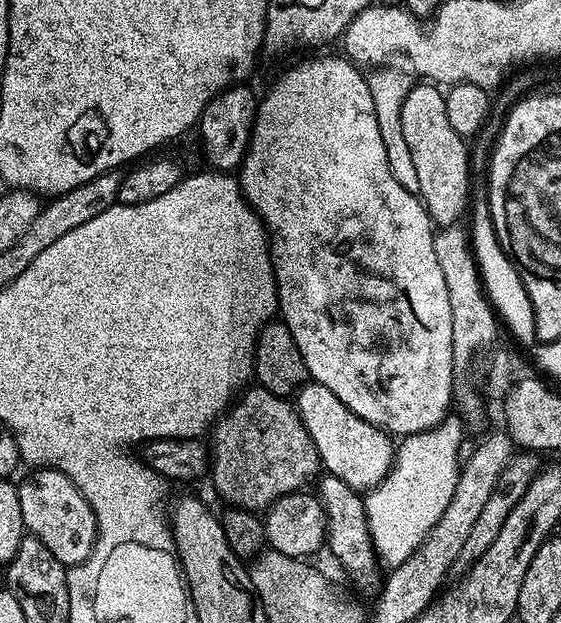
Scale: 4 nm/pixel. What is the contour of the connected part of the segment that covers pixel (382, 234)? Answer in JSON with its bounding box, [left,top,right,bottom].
[237,53,457,436]

